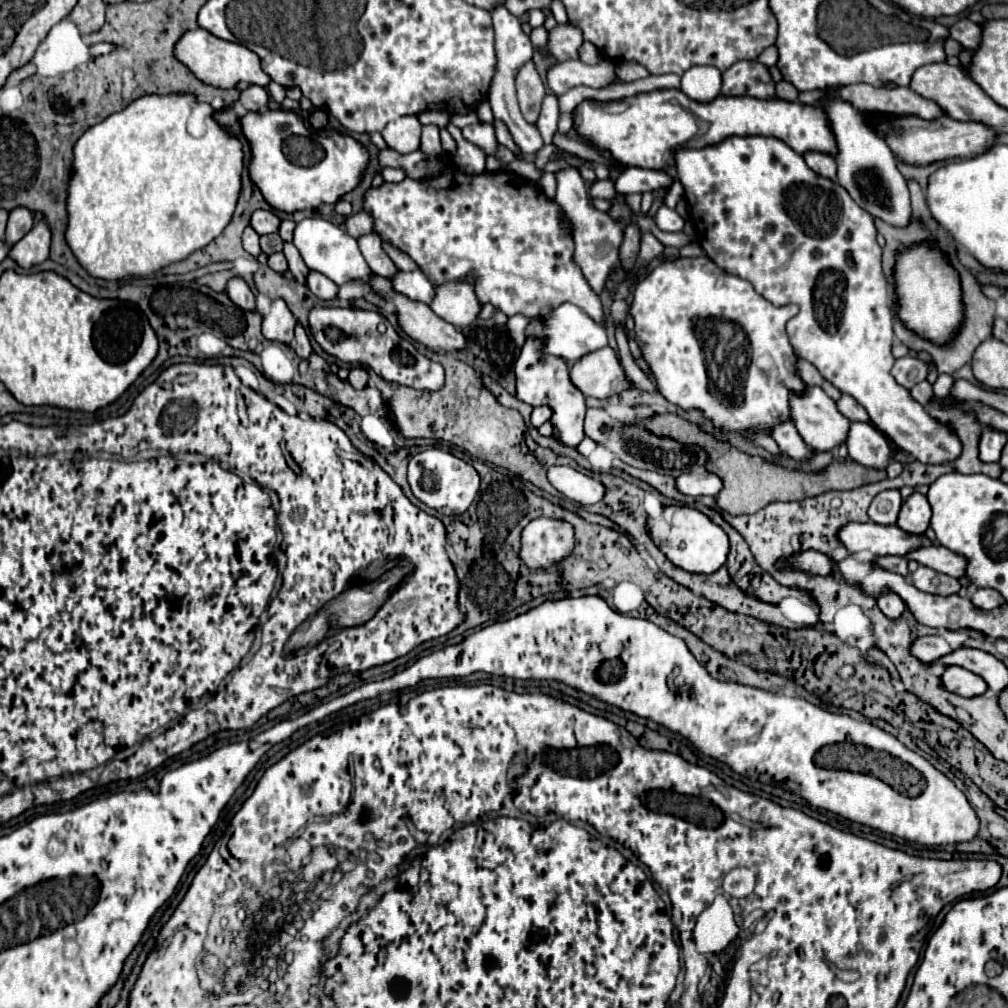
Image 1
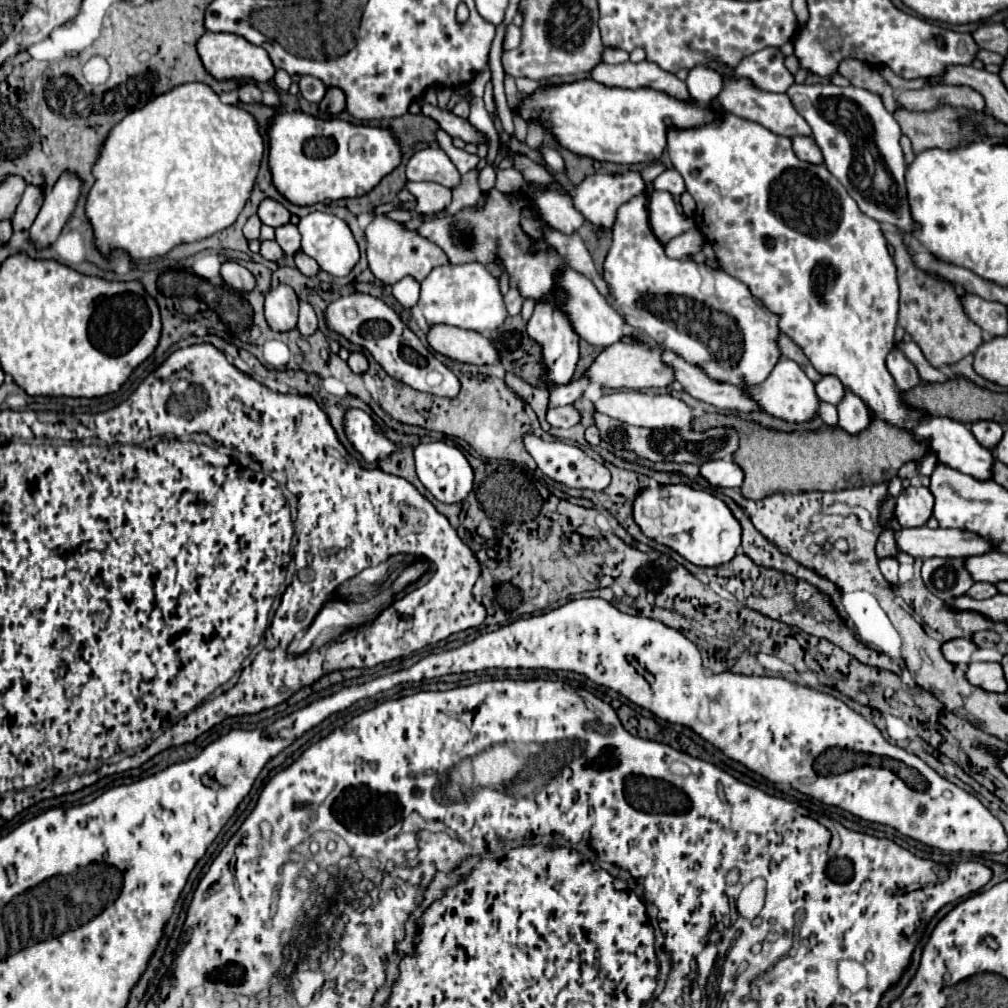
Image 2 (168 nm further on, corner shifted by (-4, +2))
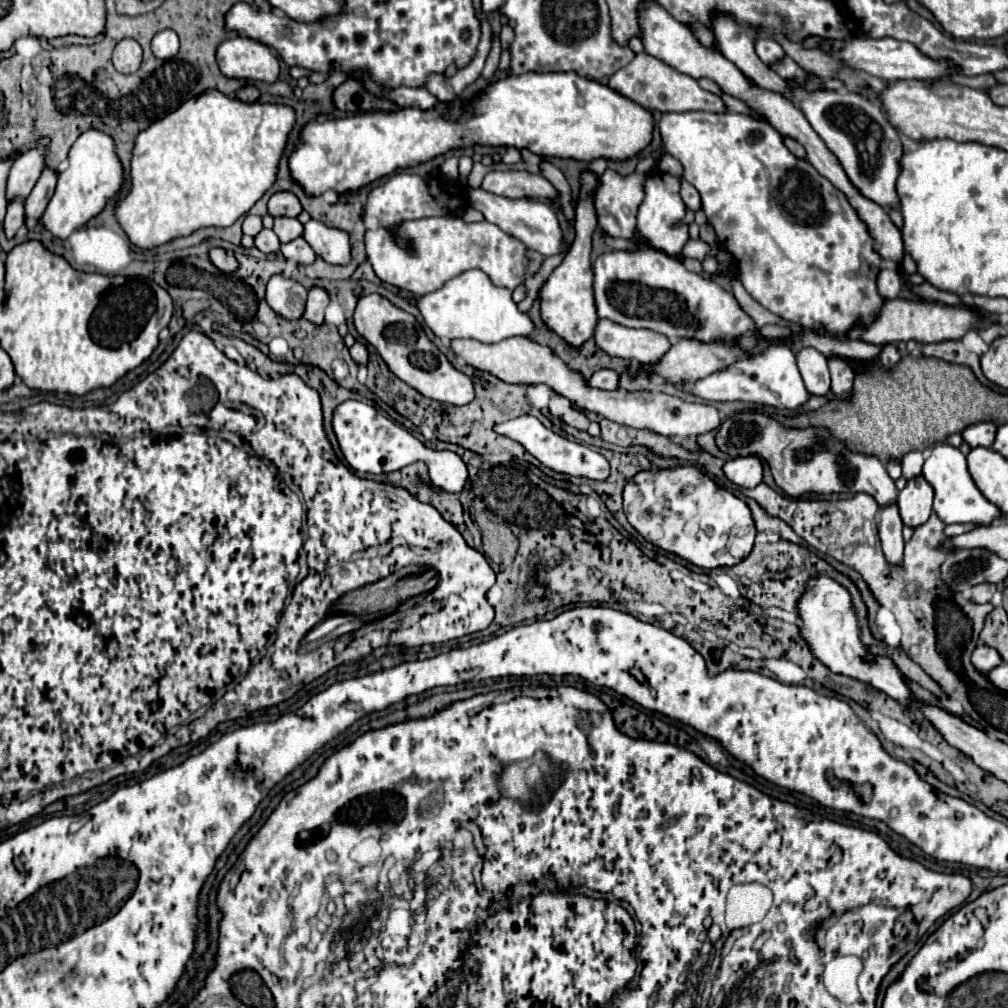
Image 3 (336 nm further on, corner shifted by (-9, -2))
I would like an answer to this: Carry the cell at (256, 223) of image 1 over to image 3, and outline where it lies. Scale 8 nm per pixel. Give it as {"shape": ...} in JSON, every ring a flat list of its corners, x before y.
{"shape":[[276,192,268,202,268,214,272,218,278,218,278,216,296,218,300,212,302,212,302,206,300,206,298,198,290,192]]}

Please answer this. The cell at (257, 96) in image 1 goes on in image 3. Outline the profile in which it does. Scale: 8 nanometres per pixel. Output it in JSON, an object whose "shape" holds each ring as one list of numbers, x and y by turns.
{"shape":[[242,86,242,88,236,92,236,98,240,98,242,102,248,102,248,104,256,102,258,96,260,96,260,92,258,92,258,88,254,88,254,86]]}

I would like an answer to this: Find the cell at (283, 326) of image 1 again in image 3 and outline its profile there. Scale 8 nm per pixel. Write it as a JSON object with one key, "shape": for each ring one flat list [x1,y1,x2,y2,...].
{"shape":[[272,276,266,288,268,306,286,320,298,320,304,314,306,306,306,288,296,280,284,276]]}

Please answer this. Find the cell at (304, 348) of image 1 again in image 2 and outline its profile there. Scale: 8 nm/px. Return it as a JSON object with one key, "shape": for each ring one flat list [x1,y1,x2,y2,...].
{"shape":[[301,302,301,310,299,310,299,324,297,330,303,336,309,336,317,330,317,314,313,310,313,306,309,302]]}

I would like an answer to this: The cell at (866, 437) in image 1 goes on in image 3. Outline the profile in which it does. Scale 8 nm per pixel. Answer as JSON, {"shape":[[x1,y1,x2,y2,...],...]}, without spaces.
{"shape":[[840,358,828,360,828,366,830,366,830,376,832,376,834,396,840,400,842,396,850,396,850,388,854,386,854,368]]}

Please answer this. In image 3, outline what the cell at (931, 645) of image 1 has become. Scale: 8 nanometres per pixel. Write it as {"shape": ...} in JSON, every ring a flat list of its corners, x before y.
{"shape":[[978,644,978,646,974,648,970,660,972,660,974,668,978,668,978,672,982,672,982,674,988,674,992,668,996,668,998,664,1002,664,1000,654,998,654,994,648,984,646,984,644]]}

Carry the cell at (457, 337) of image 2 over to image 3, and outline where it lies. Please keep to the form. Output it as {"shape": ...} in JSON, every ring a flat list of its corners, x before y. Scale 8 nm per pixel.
{"shape":[[524,336,506,338,498,344,482,344,478,340,454,340,452,350,456,356,464,358,468,366,476,370,484,370,494,374,496,378,510,382,510,384,534,384,534,382,546,382,552,386,558,394,572,400,574,406,586,412,596,412,602,418,608,418,618,424,626,424,632,428,646,428,662,436,698,436,704,432,710,432,720,426,720,414,714,406,706,404,694,404,684,402,682,398,668,396,662,392,626,392,626,390,596,390,588,388,584,378,572,370,566,368,566,364,552,354,550,348,536,344]]}

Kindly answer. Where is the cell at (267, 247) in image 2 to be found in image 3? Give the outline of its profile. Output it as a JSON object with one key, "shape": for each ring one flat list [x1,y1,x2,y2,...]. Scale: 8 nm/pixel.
{"shape":[[264,228,254,240,256,240,256,248,264,254,276,254,280,250,280,240,272,230]]}

